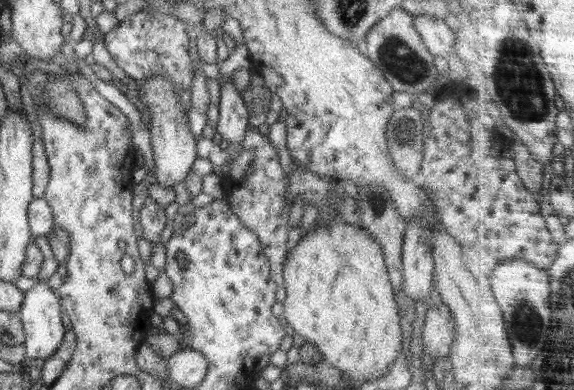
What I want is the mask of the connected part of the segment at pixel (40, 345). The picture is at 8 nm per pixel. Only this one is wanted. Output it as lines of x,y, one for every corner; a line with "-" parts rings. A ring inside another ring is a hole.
37,281
32,289
24,293
24,300
20,304
20,321
24,330
24,345
27,355
27,363
32,359
46,359
54,355
58,350
58,346
62,343
63,337
66,333
64,323
62,322
63,307
60,304
60,298
48,283
44,281

